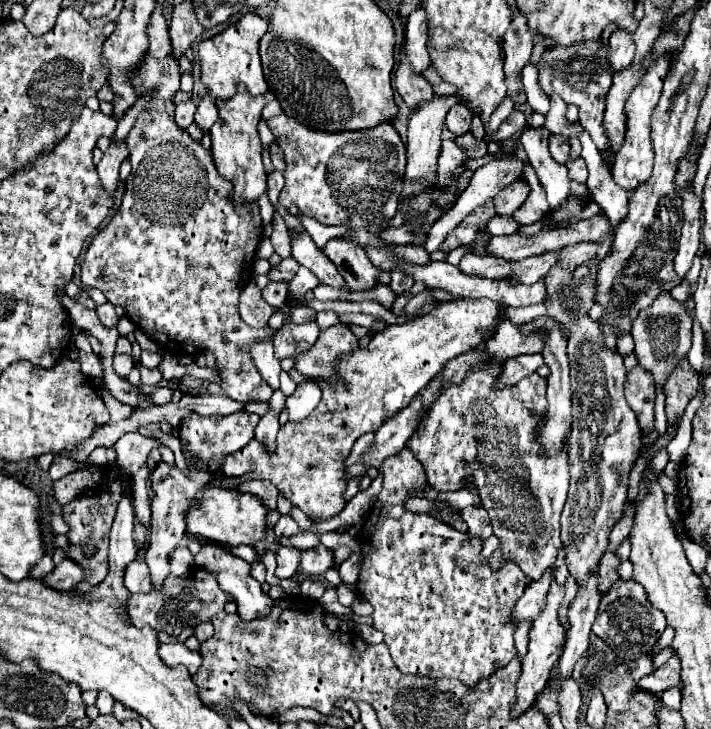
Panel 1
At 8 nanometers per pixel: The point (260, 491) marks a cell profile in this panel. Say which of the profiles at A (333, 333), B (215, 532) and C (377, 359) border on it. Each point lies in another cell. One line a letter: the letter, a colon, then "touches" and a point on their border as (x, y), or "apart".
A: apart
B: touches (255, 496)
C: touches (268, 481)

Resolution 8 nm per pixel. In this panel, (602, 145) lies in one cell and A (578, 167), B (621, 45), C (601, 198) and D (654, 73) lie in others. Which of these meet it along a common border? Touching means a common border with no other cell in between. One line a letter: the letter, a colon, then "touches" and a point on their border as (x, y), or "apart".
A: apart
B: touches (607, 60)
C: touches (596, 147)
D: touches (613, 161)

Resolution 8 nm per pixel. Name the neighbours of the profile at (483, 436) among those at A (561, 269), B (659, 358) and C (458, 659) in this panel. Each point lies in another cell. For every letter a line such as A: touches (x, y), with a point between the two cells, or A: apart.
A: touches (566, 496)
B: apart
C: touches (507, 563)

